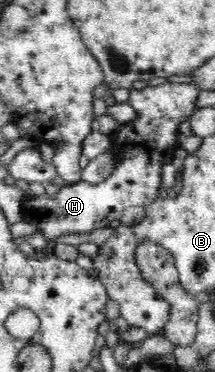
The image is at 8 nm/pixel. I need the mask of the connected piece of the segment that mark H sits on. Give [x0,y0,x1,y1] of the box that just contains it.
[20,83,198,246]

